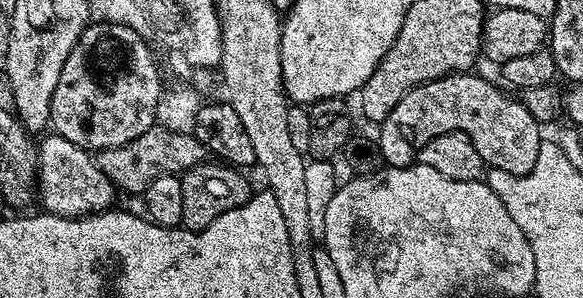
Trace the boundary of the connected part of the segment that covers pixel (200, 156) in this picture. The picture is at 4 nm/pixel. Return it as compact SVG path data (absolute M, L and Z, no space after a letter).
M156 125L141 133L141 137L133 137L125 145L110 147L98 152L94 156L95 164L109 177L109 181L120 192L128 191L135 197L142 196L145 189L149 189L152 181L162 175L179 175L188 171L190 167L198 167L208 158L209 153L197 141L194 134L182 135L179 132L171 132L166 127Z

